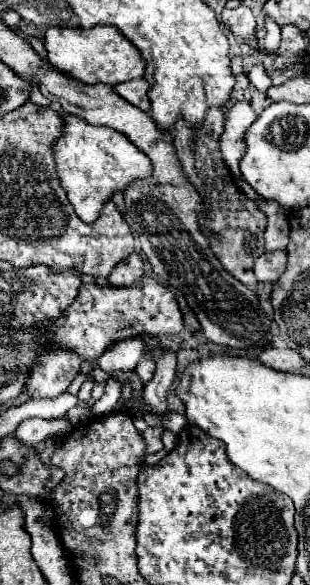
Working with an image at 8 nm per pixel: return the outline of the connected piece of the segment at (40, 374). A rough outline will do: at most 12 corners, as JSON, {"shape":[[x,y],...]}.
{"shape":[[46,350],[26,390],[32,398],[66,392],[82,358]]}

